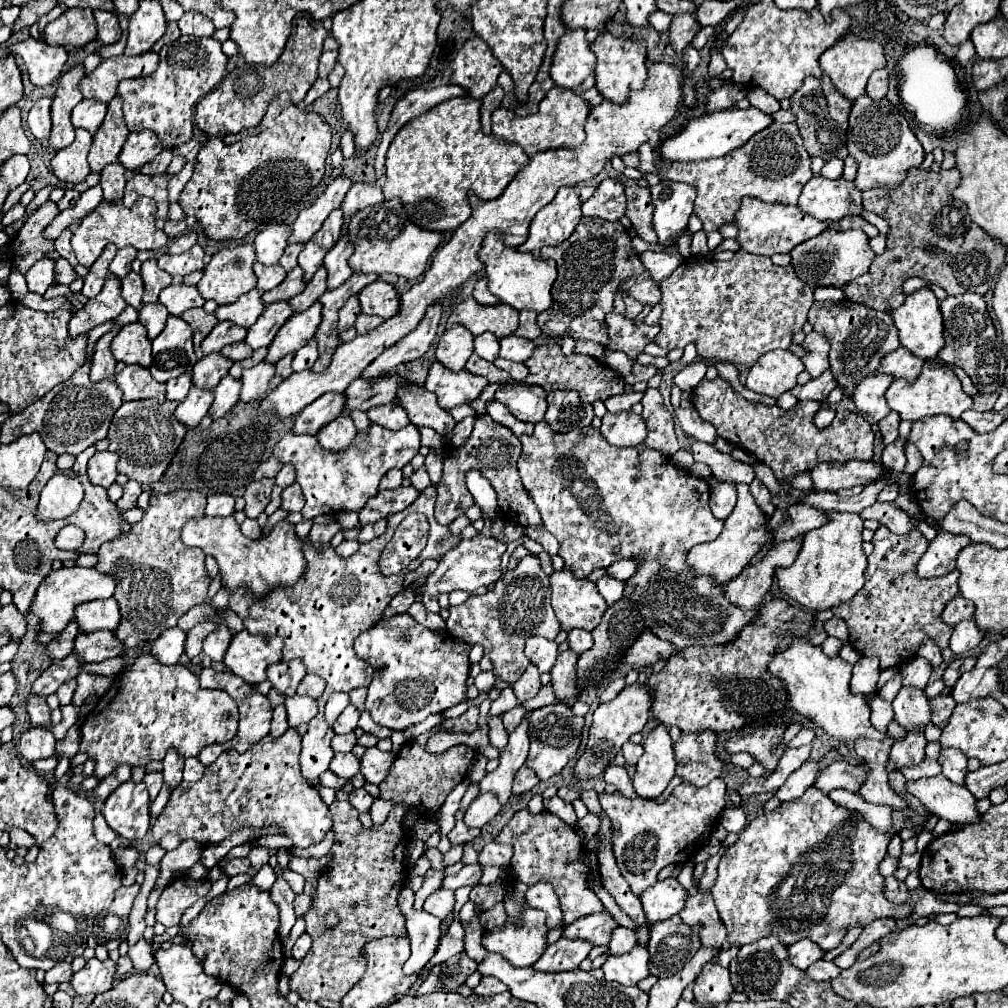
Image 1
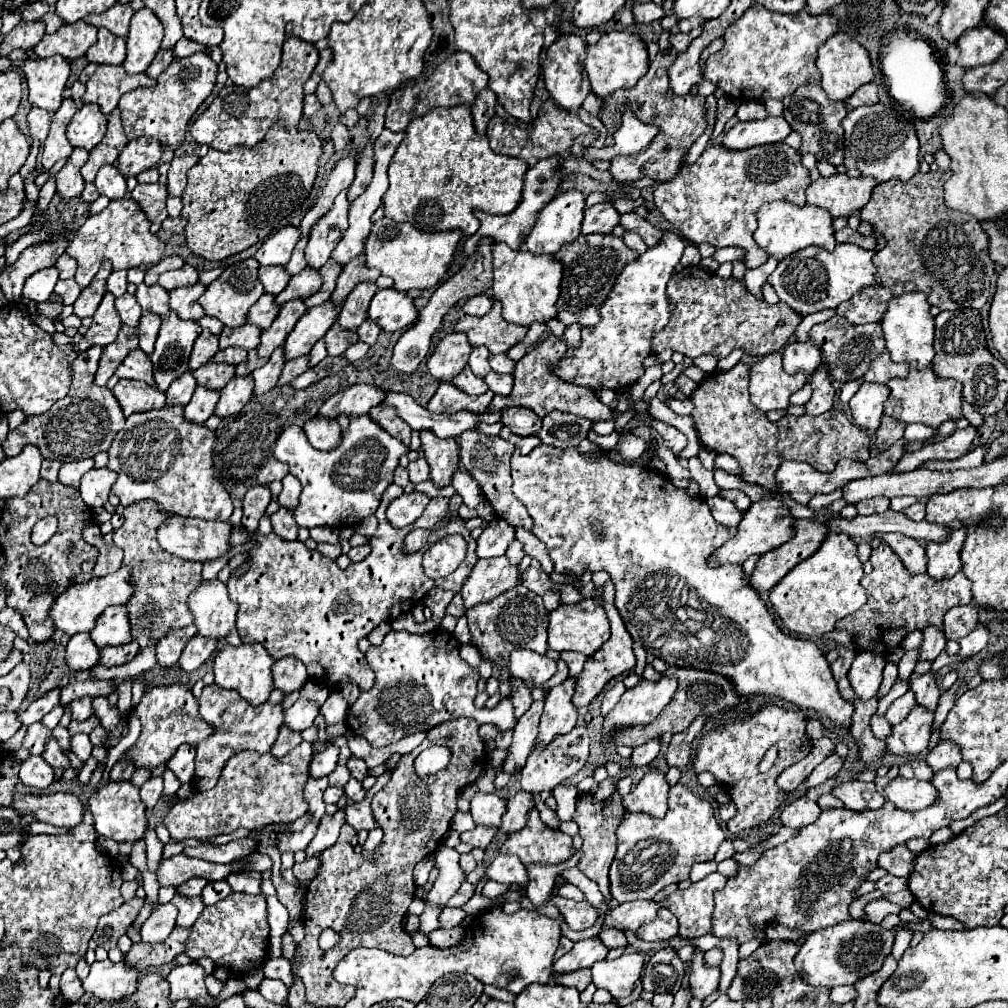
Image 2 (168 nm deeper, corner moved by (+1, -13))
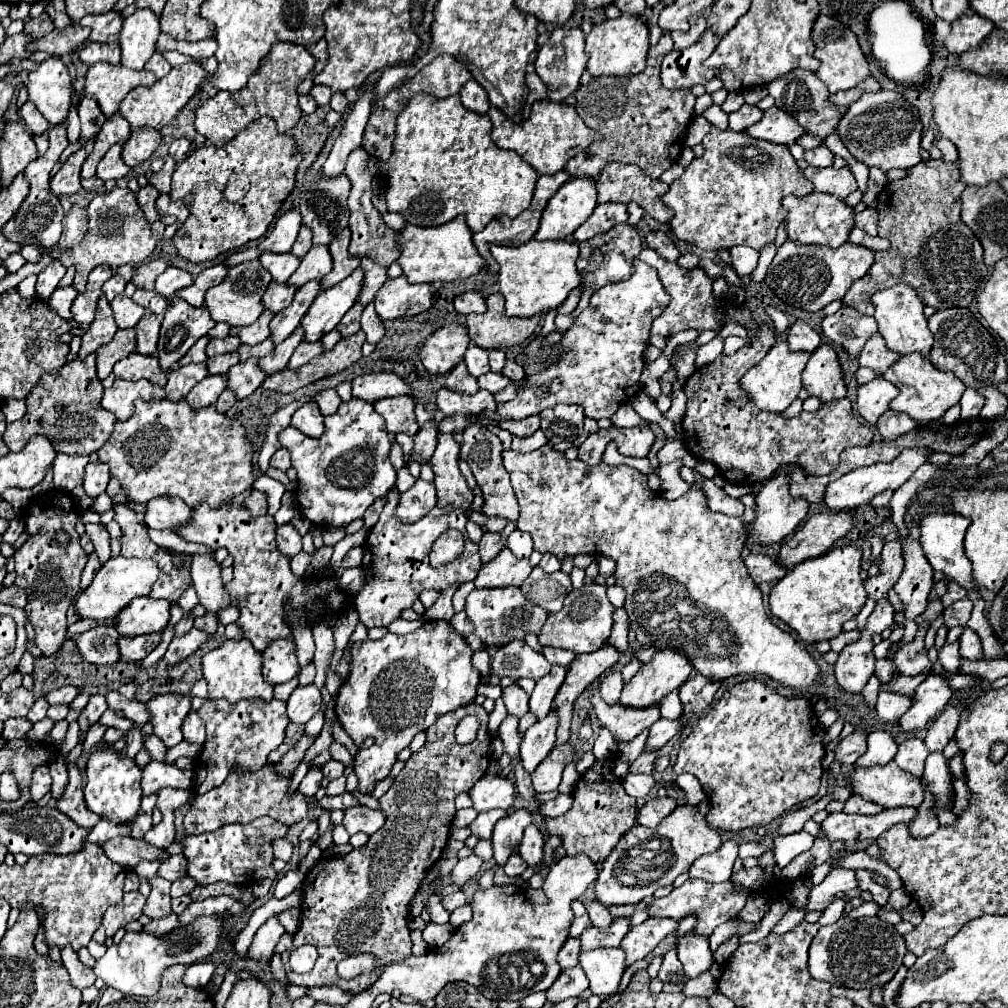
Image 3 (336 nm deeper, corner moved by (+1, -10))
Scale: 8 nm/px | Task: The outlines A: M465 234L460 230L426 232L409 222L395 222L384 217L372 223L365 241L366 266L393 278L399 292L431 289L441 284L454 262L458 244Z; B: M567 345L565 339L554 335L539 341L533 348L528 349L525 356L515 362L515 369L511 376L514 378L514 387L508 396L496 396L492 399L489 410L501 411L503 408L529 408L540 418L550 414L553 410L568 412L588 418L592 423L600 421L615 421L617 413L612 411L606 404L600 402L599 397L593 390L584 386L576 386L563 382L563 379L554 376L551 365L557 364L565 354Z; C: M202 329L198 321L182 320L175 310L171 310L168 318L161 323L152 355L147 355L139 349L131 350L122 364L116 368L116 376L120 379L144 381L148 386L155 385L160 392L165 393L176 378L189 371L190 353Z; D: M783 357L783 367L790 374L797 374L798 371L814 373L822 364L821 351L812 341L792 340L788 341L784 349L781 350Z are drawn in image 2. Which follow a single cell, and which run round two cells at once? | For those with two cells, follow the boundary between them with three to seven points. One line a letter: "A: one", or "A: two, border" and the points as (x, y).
A: one
B: one
C: two, border (150, 355), (152, 377), (155, 384)
D: one

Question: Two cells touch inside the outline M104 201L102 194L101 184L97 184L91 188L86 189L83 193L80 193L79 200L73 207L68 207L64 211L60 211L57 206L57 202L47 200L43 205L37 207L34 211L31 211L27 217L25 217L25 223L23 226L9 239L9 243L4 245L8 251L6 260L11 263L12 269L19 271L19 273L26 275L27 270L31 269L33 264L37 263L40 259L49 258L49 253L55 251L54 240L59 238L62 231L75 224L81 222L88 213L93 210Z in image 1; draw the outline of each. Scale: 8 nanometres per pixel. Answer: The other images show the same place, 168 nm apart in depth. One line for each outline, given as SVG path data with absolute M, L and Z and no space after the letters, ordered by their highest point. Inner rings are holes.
M97 184L91 188L86 189L83 193L80 193L79 200L73 207L68 207L64 211L60 211L59 215L55 217L51 224L44 230L44 237L55 240L59 238L62 231L75 224L81 222L88 213L93 210L104 201L102 194L101 184Z
M47 200L25 217L23 226L4 245L8 251L6 260L12 269L26 275L27 270L40 259L49 258L55 251L54 240L44 237L44 230L59 215L57 202Z

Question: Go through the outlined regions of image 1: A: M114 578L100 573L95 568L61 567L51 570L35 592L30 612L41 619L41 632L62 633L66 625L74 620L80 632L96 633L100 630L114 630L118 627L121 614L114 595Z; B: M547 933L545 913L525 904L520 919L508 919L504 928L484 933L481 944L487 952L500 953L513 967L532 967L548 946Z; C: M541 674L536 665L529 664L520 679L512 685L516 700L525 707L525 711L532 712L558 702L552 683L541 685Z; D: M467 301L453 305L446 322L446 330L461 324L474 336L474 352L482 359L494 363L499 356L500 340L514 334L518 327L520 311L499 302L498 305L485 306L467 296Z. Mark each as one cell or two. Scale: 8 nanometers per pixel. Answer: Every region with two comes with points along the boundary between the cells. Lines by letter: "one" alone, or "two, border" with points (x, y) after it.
A: two, border (111, 597), (80, 603), (73, 610), (74, 619)
B: one
C: two, border (541, 685), (532, 697), (520, 702)
D: two, border (474, 336), (490, 331), (500, 339)

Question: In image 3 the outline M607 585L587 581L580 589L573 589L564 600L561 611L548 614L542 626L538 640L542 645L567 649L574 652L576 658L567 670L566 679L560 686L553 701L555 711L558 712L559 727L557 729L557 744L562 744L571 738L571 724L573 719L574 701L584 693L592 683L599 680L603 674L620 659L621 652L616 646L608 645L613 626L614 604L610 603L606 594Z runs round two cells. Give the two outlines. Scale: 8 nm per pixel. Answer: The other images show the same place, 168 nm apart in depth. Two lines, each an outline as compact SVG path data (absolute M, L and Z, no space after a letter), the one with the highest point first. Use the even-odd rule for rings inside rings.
M587 581L580 589L573 589L564 600L561 611L548 614L538 640L542 645L567 649L576 655L593 653L609 641L613 626L614 604L606 594L607 585Z
M608 642L593 653L576 655L574 662L567 670L564 683L560 686L560 690L558 690L553 701L559 718L557 744L562 744L571 738L570 723L573 719L574 701L592 683L611 670L611 667L620 659L620 655L619 649L612 644L608 645Z

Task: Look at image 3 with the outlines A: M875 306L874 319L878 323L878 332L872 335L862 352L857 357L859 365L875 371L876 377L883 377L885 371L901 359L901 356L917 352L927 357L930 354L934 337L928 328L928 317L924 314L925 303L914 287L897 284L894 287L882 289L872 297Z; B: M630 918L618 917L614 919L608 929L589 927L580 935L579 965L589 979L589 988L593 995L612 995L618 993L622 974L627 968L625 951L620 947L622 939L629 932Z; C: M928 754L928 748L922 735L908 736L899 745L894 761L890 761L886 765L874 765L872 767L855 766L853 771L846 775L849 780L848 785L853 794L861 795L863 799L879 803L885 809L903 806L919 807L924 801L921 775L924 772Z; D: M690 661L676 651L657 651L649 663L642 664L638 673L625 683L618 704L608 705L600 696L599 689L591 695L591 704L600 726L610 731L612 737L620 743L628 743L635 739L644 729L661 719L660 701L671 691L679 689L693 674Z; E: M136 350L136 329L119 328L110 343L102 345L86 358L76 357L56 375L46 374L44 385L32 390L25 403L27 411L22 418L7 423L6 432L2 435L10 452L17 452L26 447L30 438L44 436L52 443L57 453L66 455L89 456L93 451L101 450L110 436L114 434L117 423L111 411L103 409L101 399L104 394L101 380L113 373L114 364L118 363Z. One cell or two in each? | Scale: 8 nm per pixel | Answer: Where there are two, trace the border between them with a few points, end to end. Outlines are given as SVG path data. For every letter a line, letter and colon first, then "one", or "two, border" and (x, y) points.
A: two, border (878, 334), (882, 337), (885, 344), (900, 356)
B: two, border (619, 947), (599, 947), (581, 952)
C: two, border (893, 761), (904, 771), (920, 778)
D: two, border (618, 704), (638, 709), (644, 709), (652, 705), (657, 706)
E: two, border (95, 352), (96, 375), (101, 379)

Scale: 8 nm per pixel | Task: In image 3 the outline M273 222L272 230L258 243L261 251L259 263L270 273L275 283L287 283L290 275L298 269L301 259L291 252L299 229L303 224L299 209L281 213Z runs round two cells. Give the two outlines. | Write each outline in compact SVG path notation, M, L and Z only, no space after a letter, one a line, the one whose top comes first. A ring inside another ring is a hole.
M299 209L281 213L273 222L272 230L258 243L258 250L274 254L291 252L292 245L296 241L299 229L303 224Z
M261 252L259 263L270 273L273 282L283 284L287 283L290 275L298 269L301 259L292 252L281 254Z

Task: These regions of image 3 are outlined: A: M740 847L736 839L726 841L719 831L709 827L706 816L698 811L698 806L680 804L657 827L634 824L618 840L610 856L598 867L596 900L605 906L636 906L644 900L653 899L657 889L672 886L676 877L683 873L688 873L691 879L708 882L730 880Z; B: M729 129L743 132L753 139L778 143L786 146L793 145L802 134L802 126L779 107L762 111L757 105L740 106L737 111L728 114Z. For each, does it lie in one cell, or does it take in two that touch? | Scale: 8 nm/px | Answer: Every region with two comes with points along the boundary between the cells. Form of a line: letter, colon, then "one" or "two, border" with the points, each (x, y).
A: two, border (724, 839), (715, 851), (700, 856), (689, 867), (688, 872)
B: two, border (763, 111), (762, 116), (743, 132)

